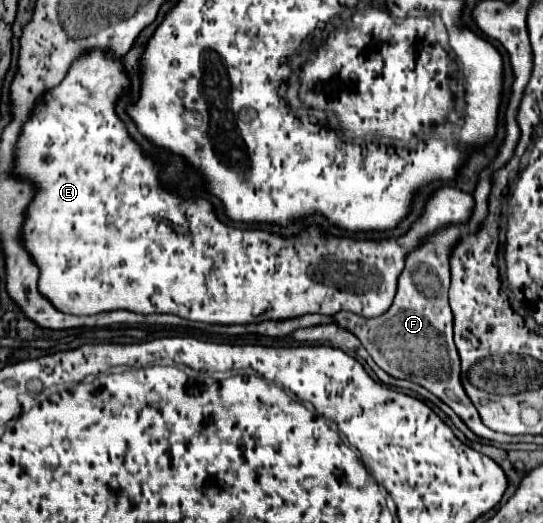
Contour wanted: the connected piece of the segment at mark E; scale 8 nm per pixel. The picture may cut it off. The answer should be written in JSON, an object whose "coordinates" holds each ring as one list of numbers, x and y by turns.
{"coordinates":[[90,51,88,55,84,55,82,59,78,59,72,69,68,71,66,79,50,89,42,101,36,105,32,119,24,125,24,131,20,135,20,143,18,143,18,151,16,151,16,173,22,177,28,177,34,181,34,185,38,187,38,193,28,209,26,215,26,223,24,223,24,231,22,231,22,239,30,249,30,255,36,259,38,267,40,267,40,293,44,297,48,297,54,307,58,307,64,313,72,313,72,315,96,315,102,311,114,311,114,309,128,309,128,311,136,311,136,313,174,313,180,315,184,319,192,319,192,321,204,321,204,323,224,323,224,325,234,325,234,323,254,323,260,319,288,319,288,317,296,317,302,313,322,313,322,315,334,315,338,311,352,311,356,315,362,317,378,317,384,315,396,295,396,281,398,275,404,269,404,259,408,253,412,253,414,249,418,249,420,245,426,243,426,239,430,235,434,235,436,231,448,227,448,225,460,225,466,223,472,217,474,211,474,197,458,191,454,187,442,187,438,189,428,205,424,215,412,225,412,229,400,237,400,239,384,239,384,241,354,241,350,237,326,237,324,233,320,233,318,229,306,229,302,235,298,235,296,239,282,239,278,235,272,233,264,233,260,229,242,229,242,227,230,227,226,223,222,223,214,211,212,205,206,199,180,199,178,195,166,191,160,181,158,181,158,171,154,167,154,163,140,151,140,147,130,139,124,123,118,119,118,115,114,113,114,101,128,89,128,79,124,75,124,65,120,61,110,61,104,59,102,51]]}

